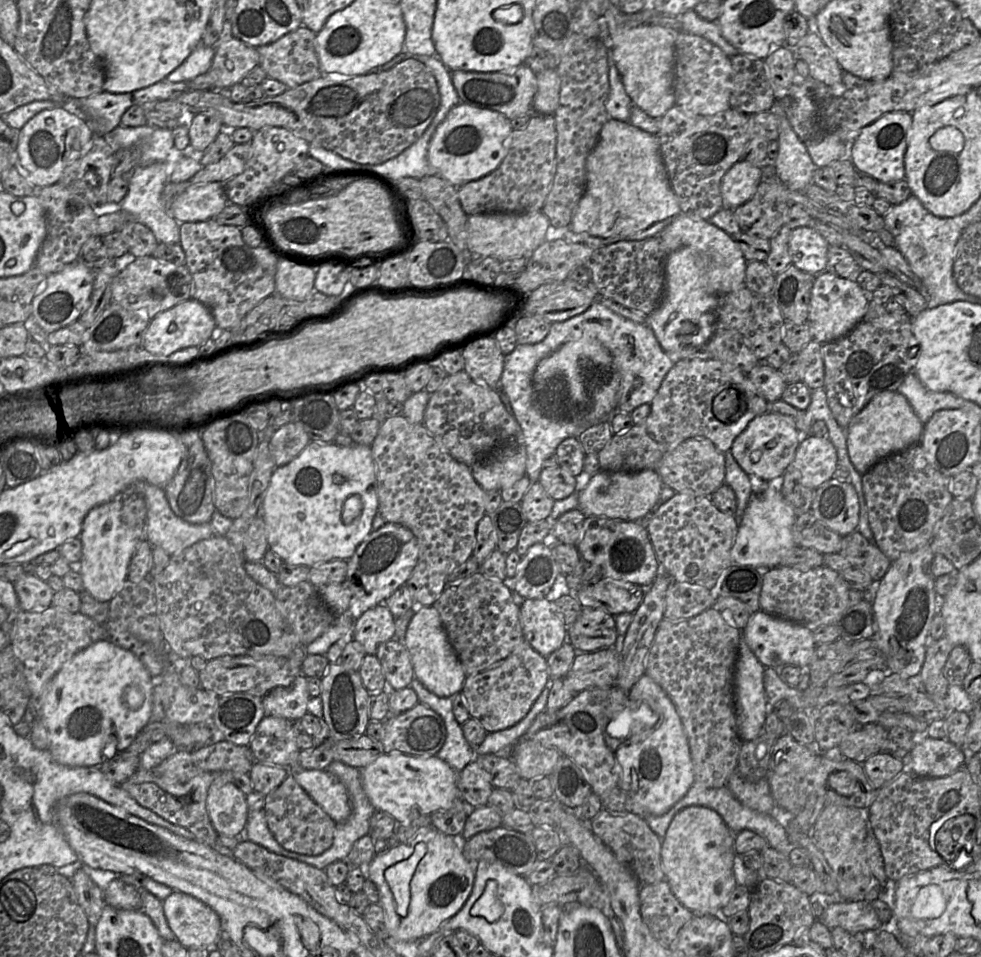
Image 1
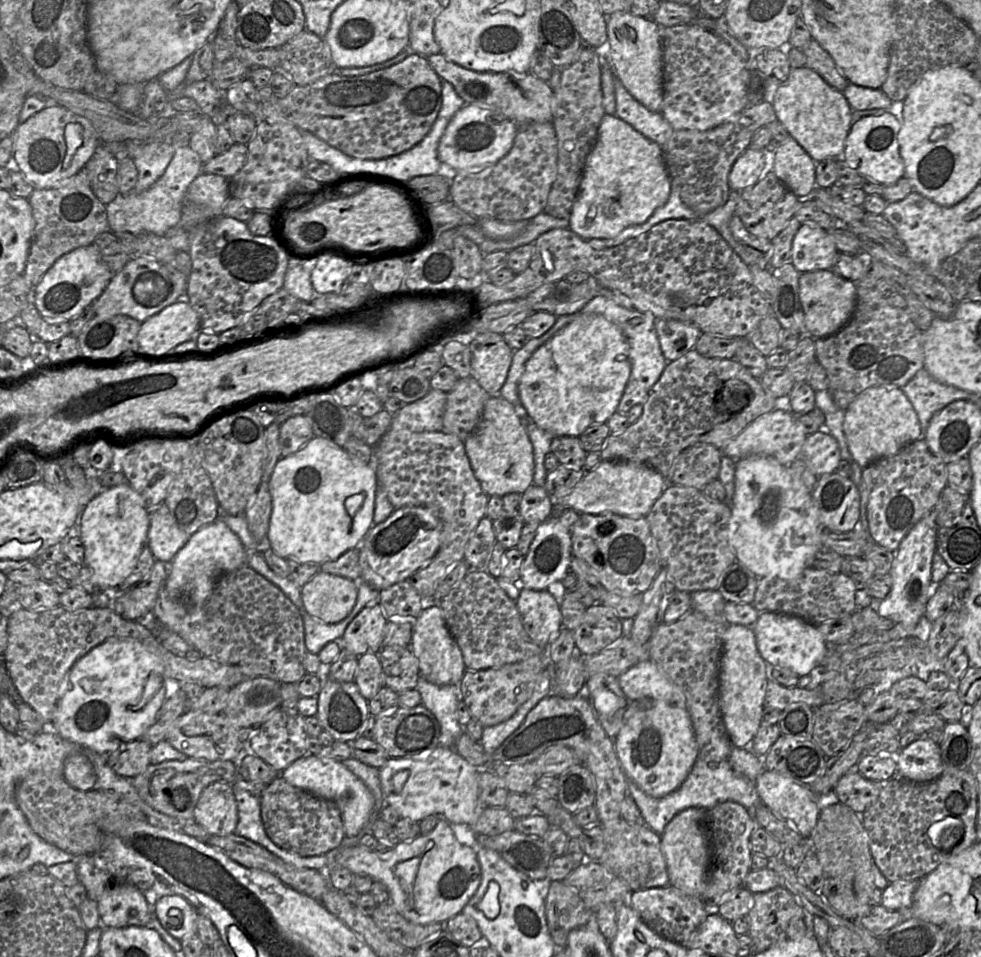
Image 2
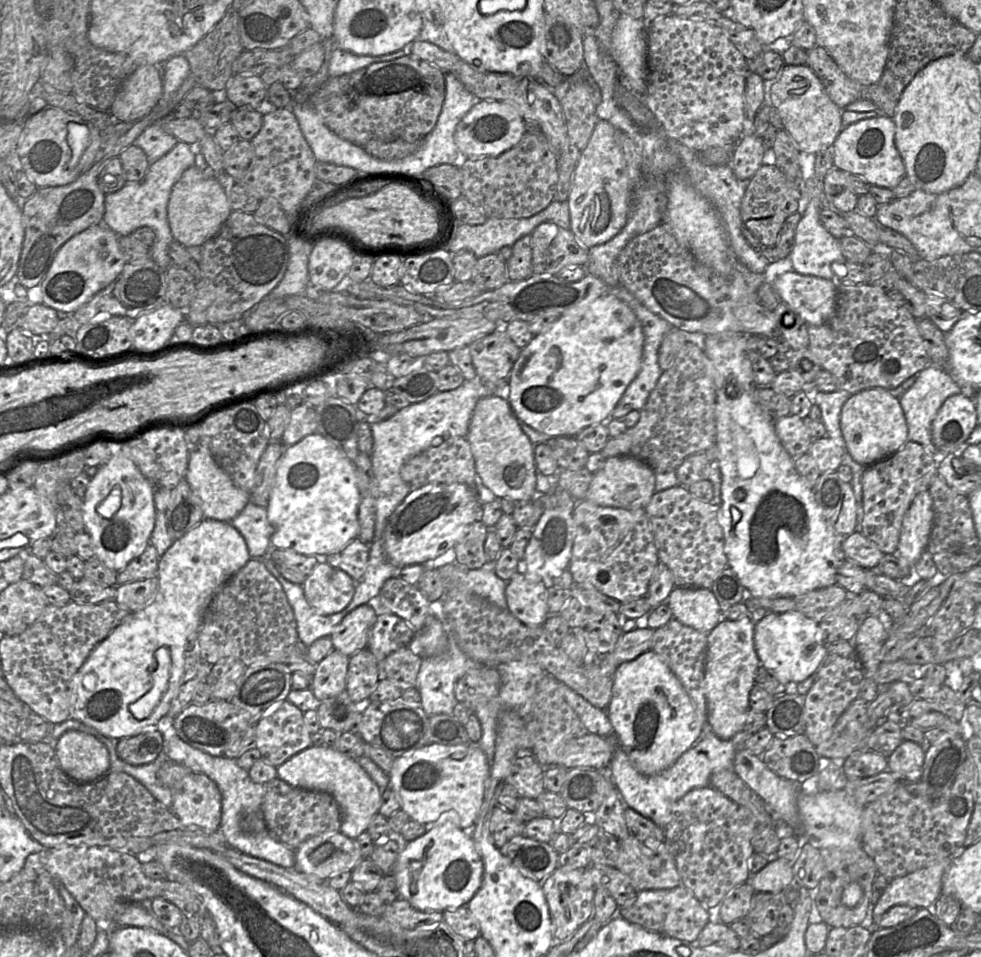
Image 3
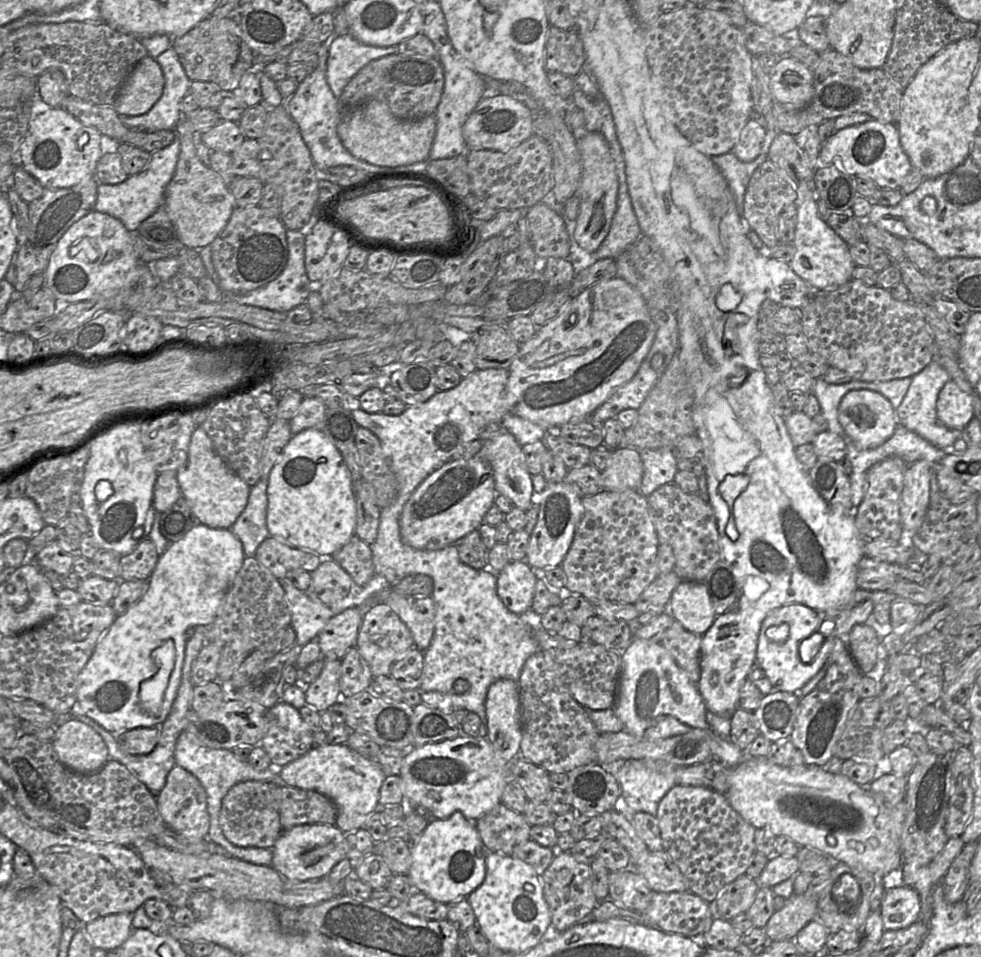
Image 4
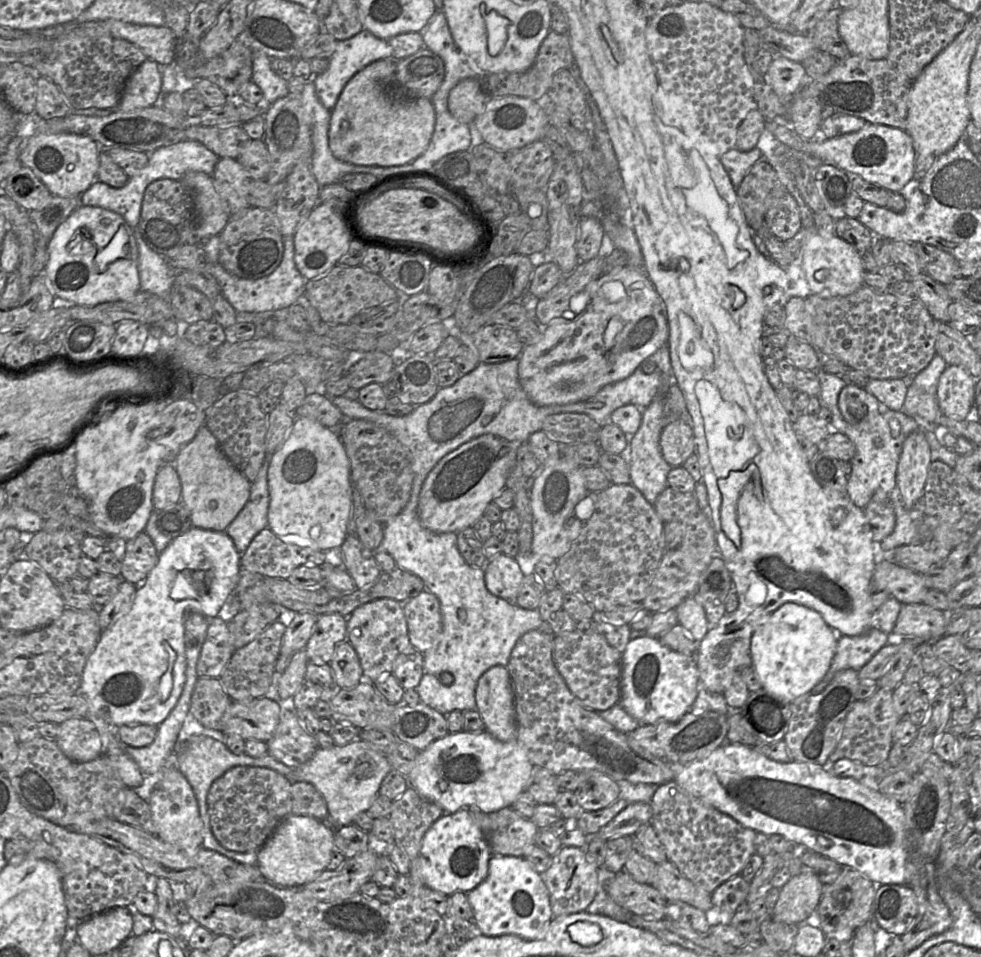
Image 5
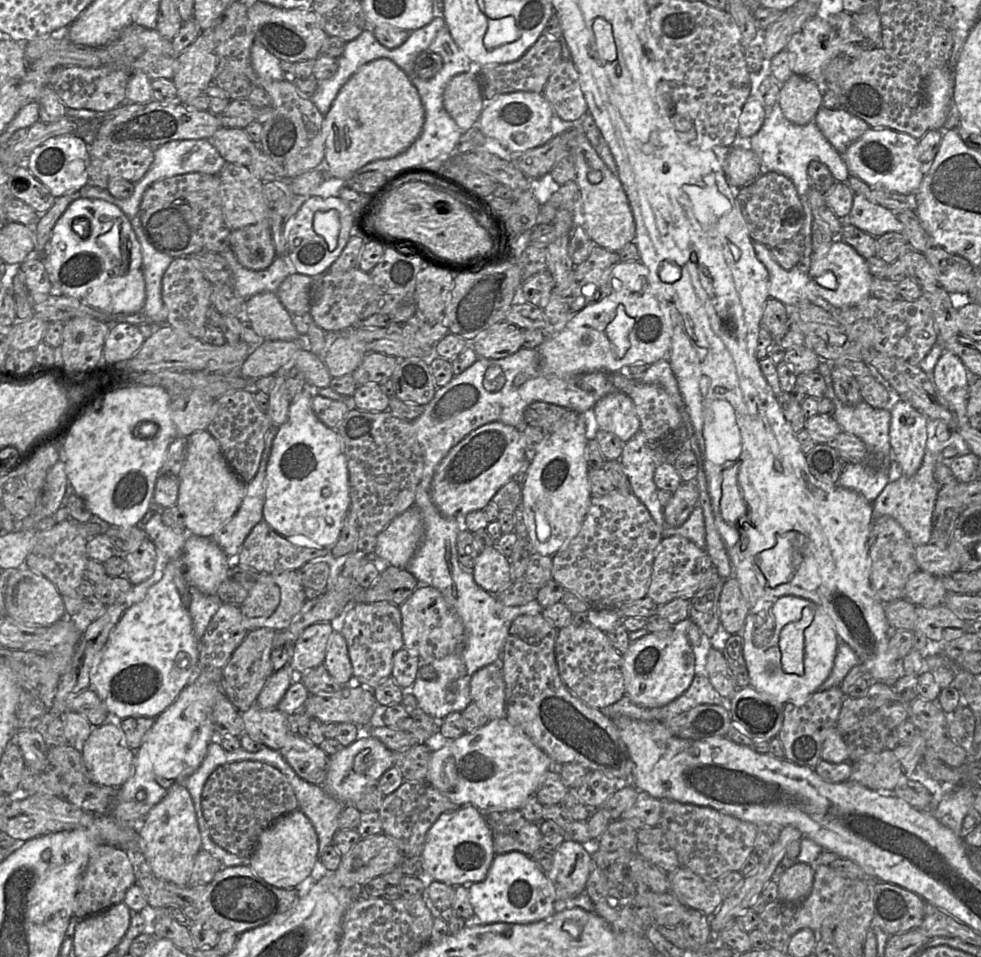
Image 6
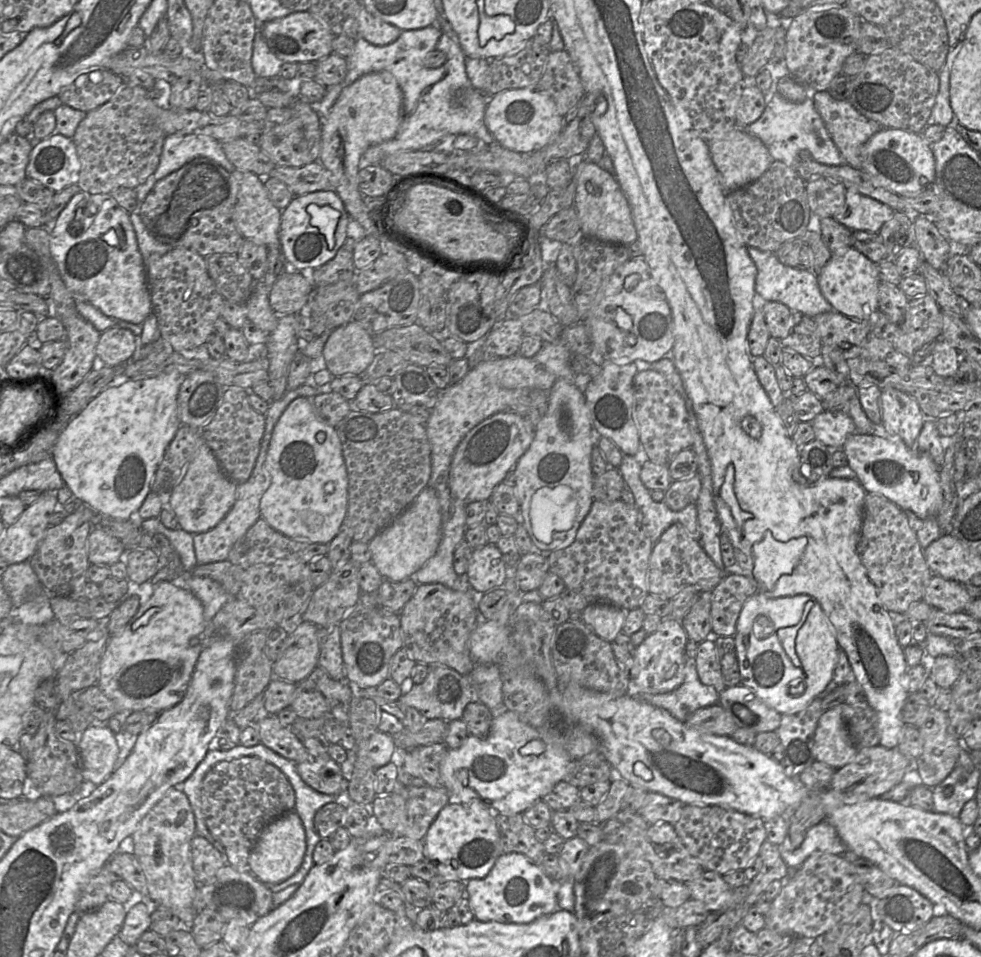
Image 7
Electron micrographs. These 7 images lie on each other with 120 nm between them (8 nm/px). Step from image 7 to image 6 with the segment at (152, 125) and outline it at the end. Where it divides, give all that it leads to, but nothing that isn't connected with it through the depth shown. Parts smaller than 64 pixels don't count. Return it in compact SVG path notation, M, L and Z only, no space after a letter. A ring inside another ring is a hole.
M97 135L88 145L88 184L107 189L111 178L123 178L136 183L149 170L154 160L154 151L132 141L116 142Z

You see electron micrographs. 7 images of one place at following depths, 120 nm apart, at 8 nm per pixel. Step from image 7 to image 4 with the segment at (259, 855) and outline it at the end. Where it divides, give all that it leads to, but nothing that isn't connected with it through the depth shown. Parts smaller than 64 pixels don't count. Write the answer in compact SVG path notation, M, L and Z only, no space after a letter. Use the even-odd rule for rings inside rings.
M304 824L284 830L272 847L271 866L290 880L307 881L327 876L347 855L346 834L335 825Z

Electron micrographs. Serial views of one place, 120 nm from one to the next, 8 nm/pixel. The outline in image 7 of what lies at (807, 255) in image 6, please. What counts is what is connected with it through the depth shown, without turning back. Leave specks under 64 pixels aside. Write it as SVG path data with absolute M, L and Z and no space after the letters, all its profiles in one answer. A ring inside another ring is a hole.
M776 82L766 94L765 109L758 120L744 129L747 133L759 138L767 147L774 161L780 161L789 167L797 166L797 158L800 151L807 151L813 160L829 166L845 164L839 150L833 143L824 122L817 111L812 97L800 103L785 99L776 91Z

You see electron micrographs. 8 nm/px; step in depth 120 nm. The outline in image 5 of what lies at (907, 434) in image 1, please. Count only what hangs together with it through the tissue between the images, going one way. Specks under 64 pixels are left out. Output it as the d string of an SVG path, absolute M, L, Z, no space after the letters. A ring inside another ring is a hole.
M847 384L839 393L838 407L843 418L852 425L867 423L880 413L881 403L856 384Z

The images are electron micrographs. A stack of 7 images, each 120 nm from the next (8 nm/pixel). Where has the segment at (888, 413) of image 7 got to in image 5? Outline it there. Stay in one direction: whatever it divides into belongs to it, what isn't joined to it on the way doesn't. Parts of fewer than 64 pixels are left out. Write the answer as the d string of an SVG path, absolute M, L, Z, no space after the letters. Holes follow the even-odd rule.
M924 431L910 433L903 442L896 471L896 486L906 508L923 497L930 463L931 450Z

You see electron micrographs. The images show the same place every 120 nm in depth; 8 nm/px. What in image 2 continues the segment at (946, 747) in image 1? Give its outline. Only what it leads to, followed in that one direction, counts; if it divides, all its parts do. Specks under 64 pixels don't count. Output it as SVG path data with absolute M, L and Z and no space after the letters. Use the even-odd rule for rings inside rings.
M920 737L895 755L897 775L911 782L930 782L939 778L943 763L939 744Z

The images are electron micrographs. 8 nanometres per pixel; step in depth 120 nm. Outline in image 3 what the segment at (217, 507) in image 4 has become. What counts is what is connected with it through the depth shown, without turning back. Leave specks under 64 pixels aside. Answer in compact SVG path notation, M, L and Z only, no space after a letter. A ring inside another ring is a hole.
M196 446L189 454L188 468L184 479L200 501L204 519L230 522L250 501L250 493L237 487L230 476L216 463L206 446Z

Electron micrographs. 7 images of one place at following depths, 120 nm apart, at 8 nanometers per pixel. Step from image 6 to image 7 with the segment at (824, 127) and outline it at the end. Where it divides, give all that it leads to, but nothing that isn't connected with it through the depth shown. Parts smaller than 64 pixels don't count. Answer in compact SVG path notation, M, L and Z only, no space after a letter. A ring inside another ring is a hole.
M827 91L811 92L811 97L845 164L861 169L861 148L884 128L860 114L848 100L836 100Z

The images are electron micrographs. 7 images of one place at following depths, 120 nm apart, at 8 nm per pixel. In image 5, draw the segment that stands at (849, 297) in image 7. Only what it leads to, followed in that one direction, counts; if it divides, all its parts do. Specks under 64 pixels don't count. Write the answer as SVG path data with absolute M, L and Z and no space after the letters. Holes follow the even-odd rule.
M801 229L797 238L801 241L802 269L805 275L805 288L812 294L819 296L847 296L857 291L863 284L864 268L860 253L845 240L834 235L831 238L820 236L814 229ZM826 271L828 277L824 281L817 281L815 273Z

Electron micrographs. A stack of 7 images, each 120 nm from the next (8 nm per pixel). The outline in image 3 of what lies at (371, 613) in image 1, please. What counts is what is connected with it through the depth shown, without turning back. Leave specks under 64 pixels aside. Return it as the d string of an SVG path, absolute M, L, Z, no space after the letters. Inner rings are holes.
M368 604L360 605L349 612L334 628L330 639L333 649L345 656L366 649L370 631L377 620L377 614Z

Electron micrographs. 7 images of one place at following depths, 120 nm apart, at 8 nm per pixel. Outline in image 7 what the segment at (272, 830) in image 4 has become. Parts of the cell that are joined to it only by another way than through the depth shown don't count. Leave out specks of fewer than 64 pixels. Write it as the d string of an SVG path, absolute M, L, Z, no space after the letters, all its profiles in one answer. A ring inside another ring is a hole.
M241 757L216 764L202 783L202 811L212 836L225 850L225 864L246 871L250 853L264 827L294 810L295 792L286 775L259 757Z

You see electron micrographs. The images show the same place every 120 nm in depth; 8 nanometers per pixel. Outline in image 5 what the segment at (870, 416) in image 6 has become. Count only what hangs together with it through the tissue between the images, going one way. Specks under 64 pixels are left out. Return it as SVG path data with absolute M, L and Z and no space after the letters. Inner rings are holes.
M886 406L880 407L880 413L867 423L857 425L849 424L842 416L839 407L834 414L832 433L845 434L855 445L855 455L851 460L852 470L848 476L846 492L850 500L858 507L864 508L872 499L877 490L886 493L896 487L896 471L903 442L906 437L916 431L922 430L925 435L934 430L936 425L922 418L912 418L902 411L894 411Z

